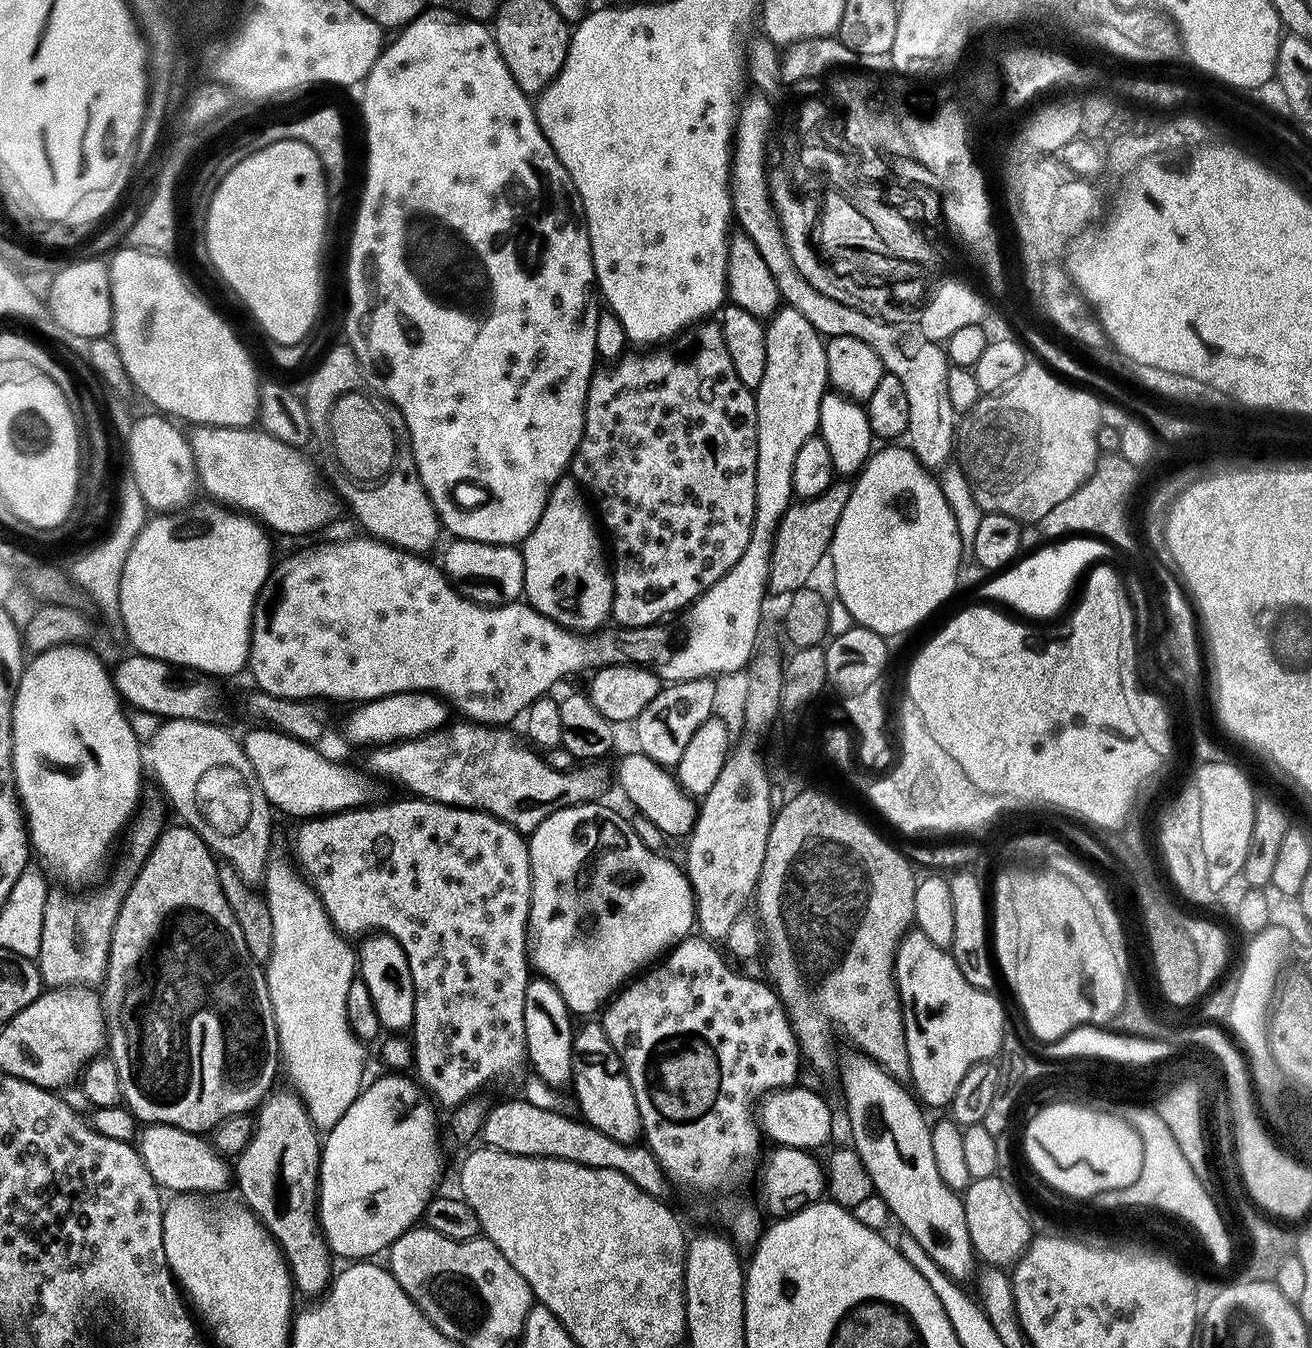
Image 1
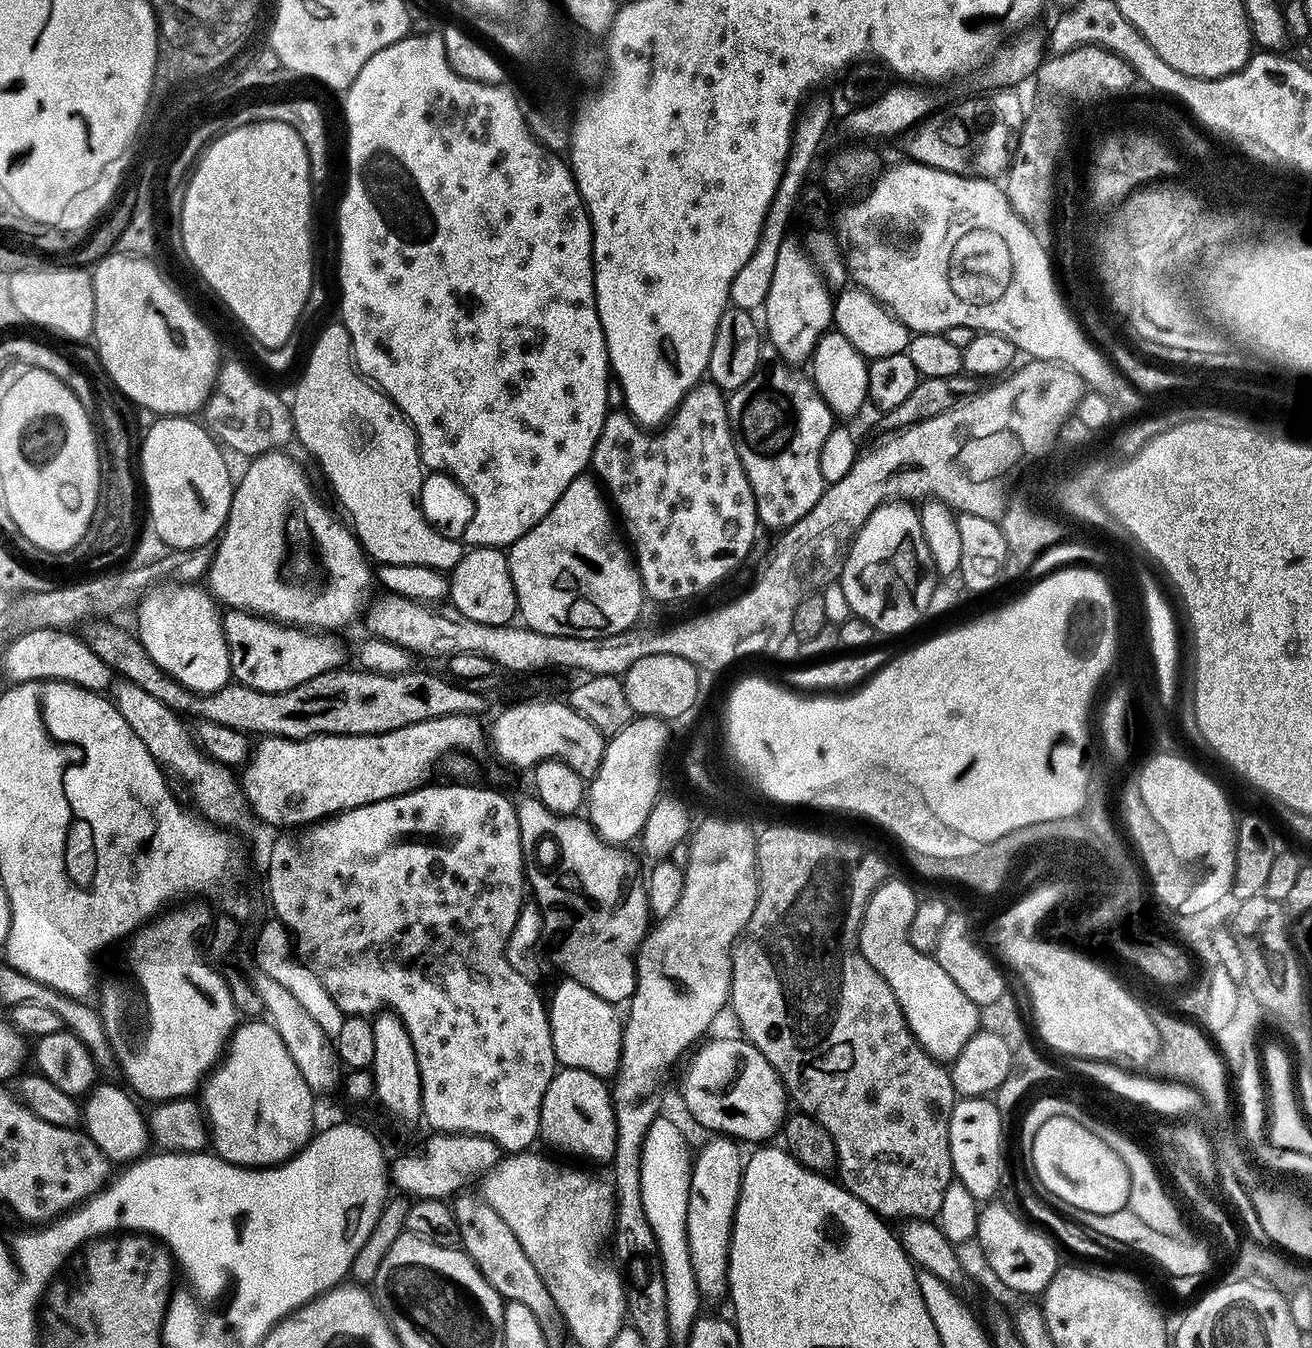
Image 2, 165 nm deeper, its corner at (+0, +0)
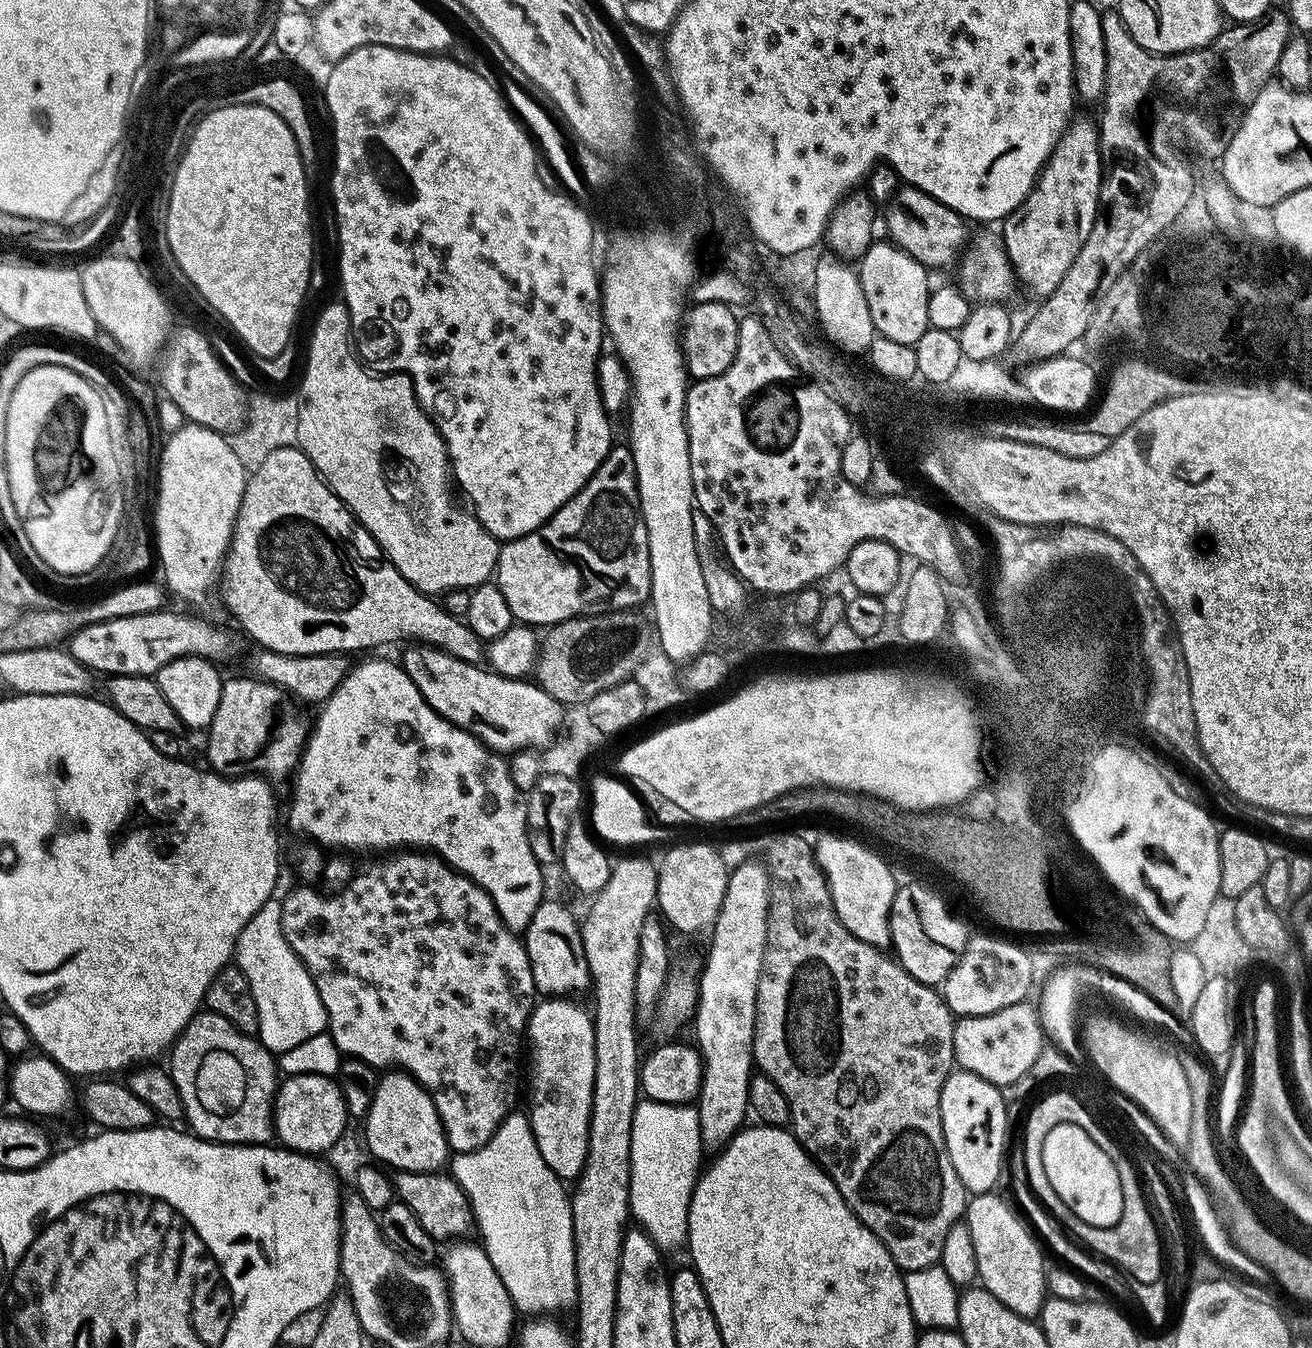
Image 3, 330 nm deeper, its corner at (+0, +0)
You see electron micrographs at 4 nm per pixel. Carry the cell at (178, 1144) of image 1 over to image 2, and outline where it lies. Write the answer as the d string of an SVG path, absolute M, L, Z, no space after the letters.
M100 1082L83 1097L82 1128L98 1146L98 1150L102 1150L102 1154L108 1157L109 1161L131 1162L140 1159L149 1151L150 1137L148 1123L142 1108L140 1112L139 1106L141 1107L141 1105L123 1087L121 1088L116 1084Z

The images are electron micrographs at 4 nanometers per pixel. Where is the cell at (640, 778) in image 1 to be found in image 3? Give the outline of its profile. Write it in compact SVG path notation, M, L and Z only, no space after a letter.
M412 642L405 645L400 665L404 672L419 688L427 704L450 723L478 737L492 751L501 754L514 754L524 749L544 748L562 722L564 706L540 686L527 679L506 678L481 665L463 662L432 645Z

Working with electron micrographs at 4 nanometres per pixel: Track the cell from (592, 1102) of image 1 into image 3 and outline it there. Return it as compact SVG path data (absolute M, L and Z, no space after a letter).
M545 898L541 900L538 910L534 912L534 918L532 919L532 925L529 928L523 929L522 939L524 941L524 949L528 951L528 957L530 958L530 970L534 974L534 982L536 983L536 991L541 997L544 998L564 998L569 994L576 994L572 992L580 992L589 987L592 983L592 975L588 972L588 959L586 958L586 946L584 945L584 930L581 924L581 921L576 920L576 916L563 904L560 900L551 900L551 898Z

